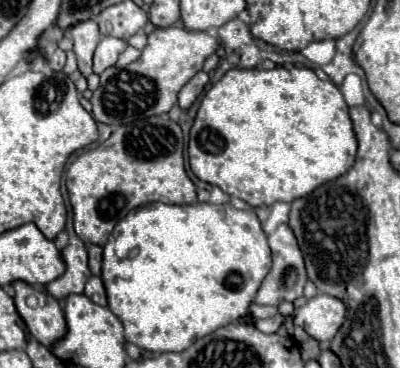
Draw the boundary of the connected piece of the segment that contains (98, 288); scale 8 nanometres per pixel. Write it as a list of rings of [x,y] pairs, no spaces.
[[[90,276],[88,282],[86,282],[86,288],[84,288],[84,294],[94,300],[96,304],[102,304],[106,306],[106,290],[104,290],[104,284],[98,276]]]

